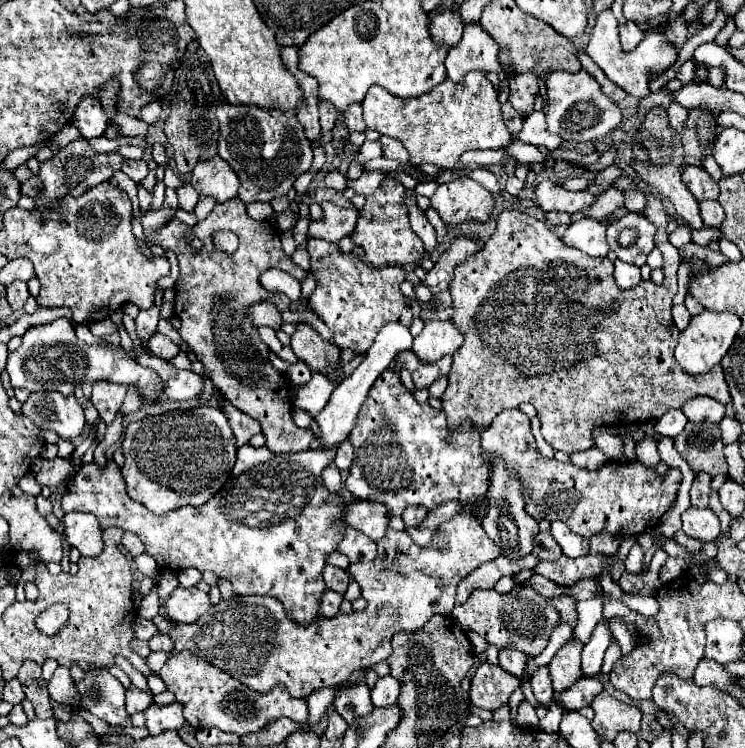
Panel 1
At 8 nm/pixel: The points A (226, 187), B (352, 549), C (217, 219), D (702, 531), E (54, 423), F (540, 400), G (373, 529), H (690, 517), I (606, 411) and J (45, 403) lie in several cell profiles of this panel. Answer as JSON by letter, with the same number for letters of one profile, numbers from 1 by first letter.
{"A":1,"B":2,"C":3,"D":4,"E":5,"F":6,"G":7,"H":4,"I":6,"J":5}

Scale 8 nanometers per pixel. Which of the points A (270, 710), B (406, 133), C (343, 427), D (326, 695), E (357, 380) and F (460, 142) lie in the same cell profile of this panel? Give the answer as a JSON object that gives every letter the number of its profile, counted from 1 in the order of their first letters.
{"A":1,"B":2,"C":3,"D":4,"E":3,"F":2}

